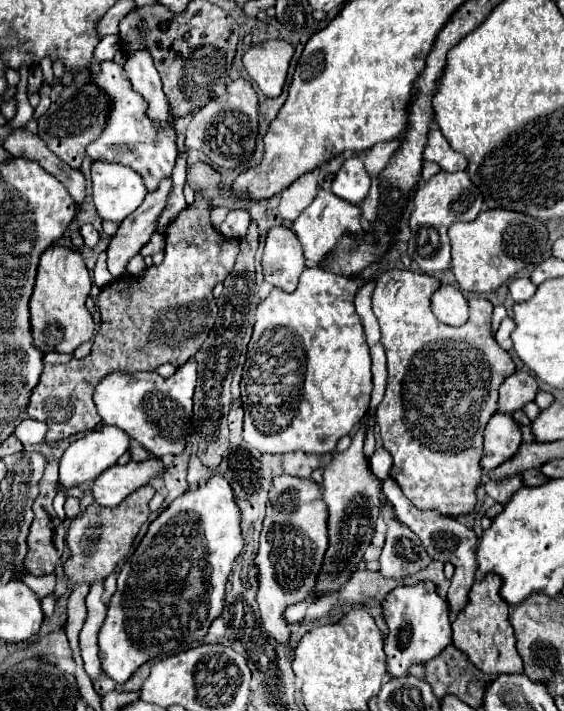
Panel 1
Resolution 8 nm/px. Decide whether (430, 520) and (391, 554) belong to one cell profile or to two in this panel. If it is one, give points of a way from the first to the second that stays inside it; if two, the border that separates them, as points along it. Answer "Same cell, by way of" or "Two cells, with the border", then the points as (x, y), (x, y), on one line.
Two cells, with the border (382, 496), (386, 497), (394, 505), (396, 517), (422, 540), (428, 555), (433, 560)

